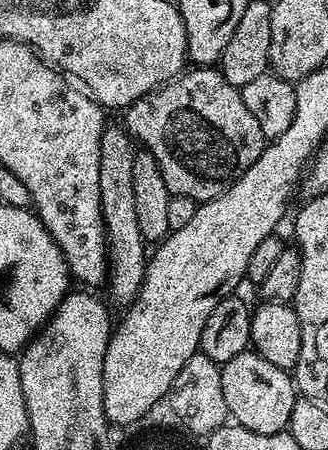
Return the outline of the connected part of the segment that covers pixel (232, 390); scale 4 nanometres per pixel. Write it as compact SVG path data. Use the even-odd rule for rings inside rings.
M245 352L234 356L234 360L223 363L220 367L220 375L222 392L226 396L226 408L235 425L259 434L279 434L287 431L290 412L294 412L294 404L298 397L296 383L289 371L270 364L270 360L266 360L261 354Z

